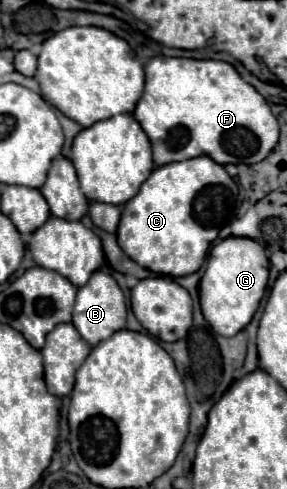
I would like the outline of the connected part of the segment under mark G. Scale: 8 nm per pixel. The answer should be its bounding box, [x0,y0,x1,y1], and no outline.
[199,238,269,336]

